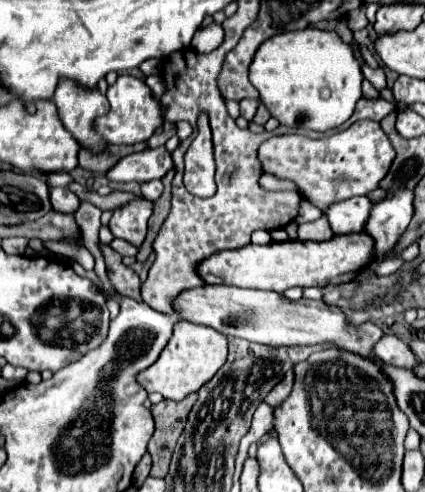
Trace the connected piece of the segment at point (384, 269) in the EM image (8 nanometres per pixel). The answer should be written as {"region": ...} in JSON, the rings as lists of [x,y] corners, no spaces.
{"region":[[[390,257],[386,261],[380,261],[376,267],[376,275],[392,275],[398,271],[398,267],[402,267],[402,259],[400,257]]]}

